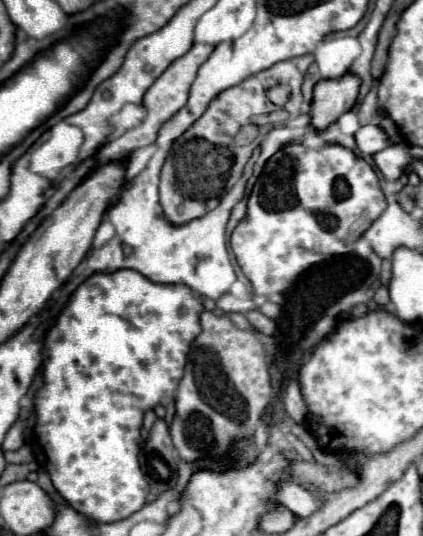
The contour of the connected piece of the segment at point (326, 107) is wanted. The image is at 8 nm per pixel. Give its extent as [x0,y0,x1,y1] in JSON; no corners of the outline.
[311,73,361,131]

